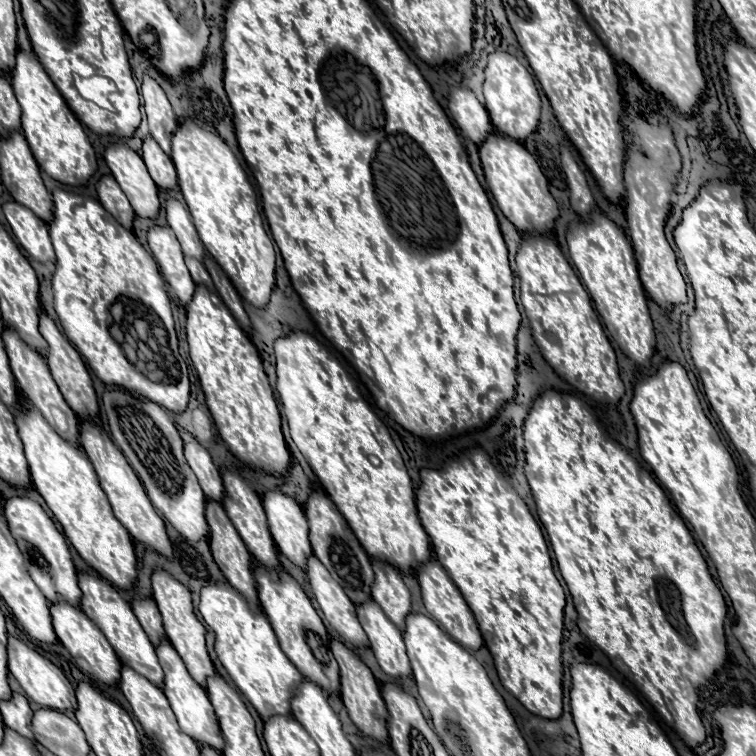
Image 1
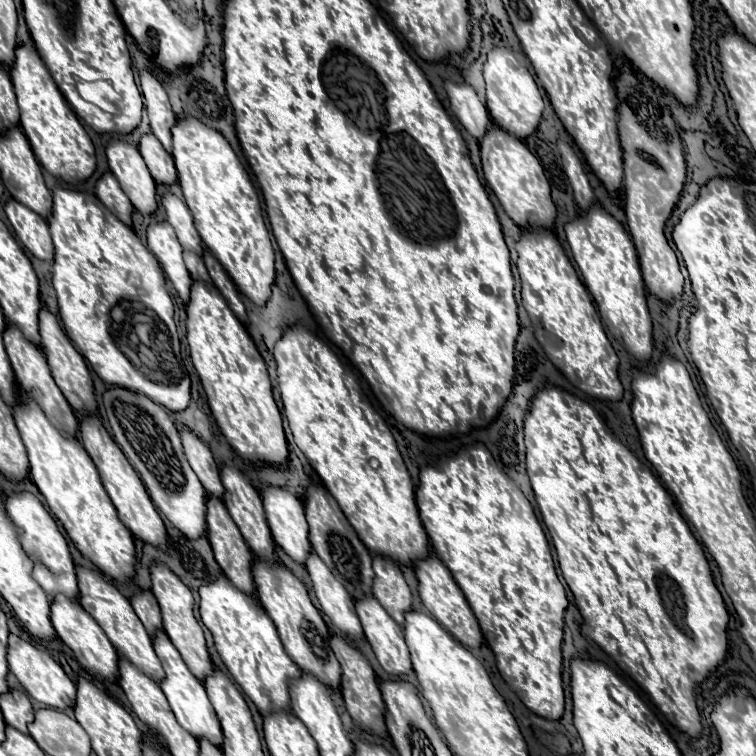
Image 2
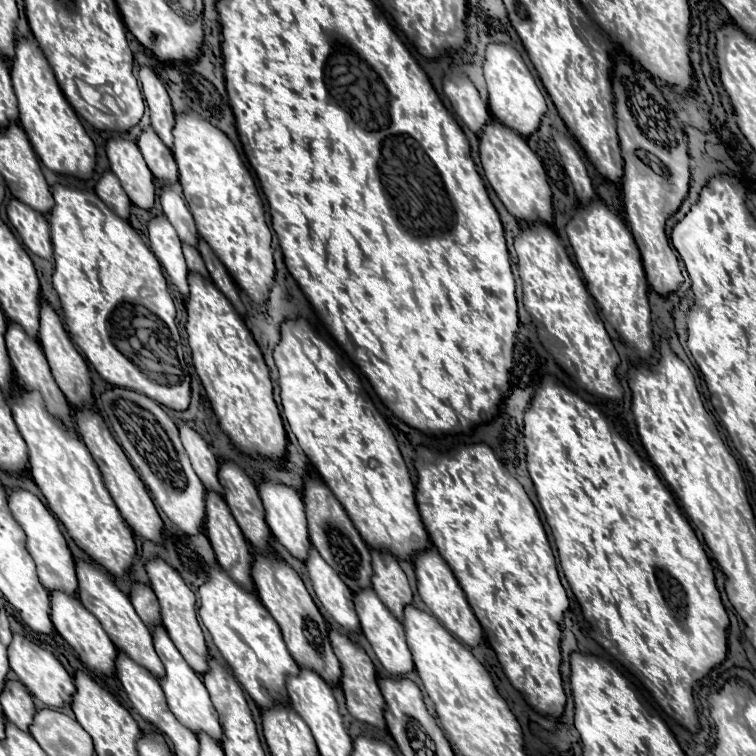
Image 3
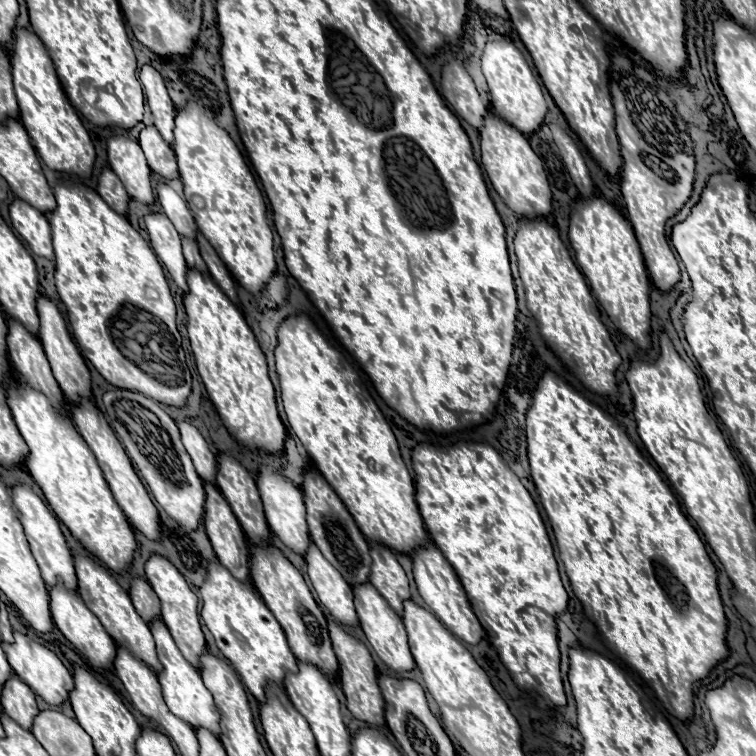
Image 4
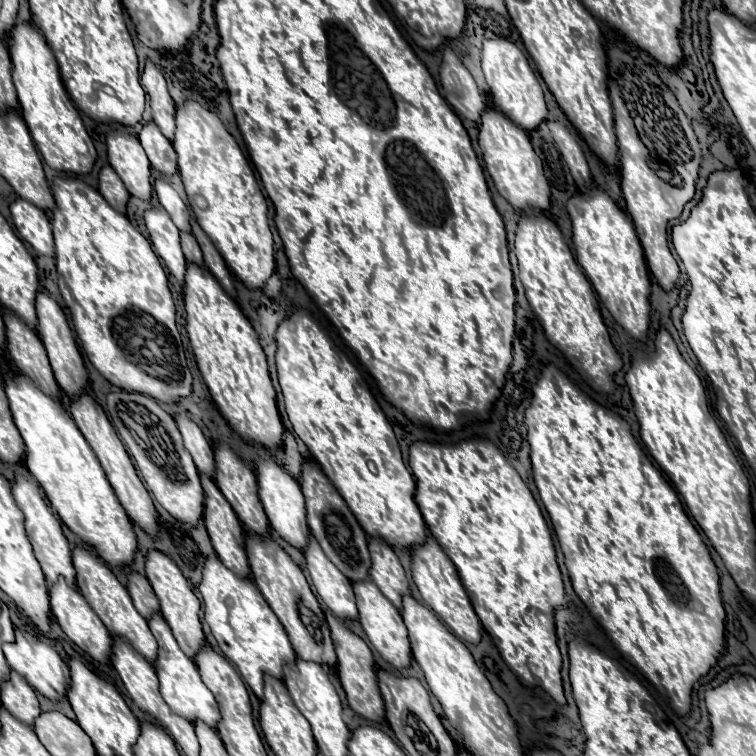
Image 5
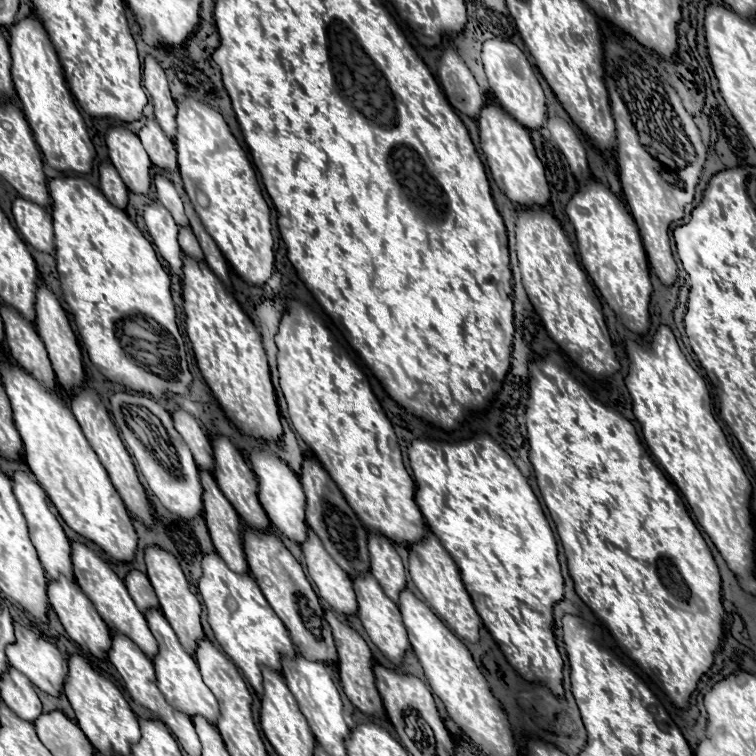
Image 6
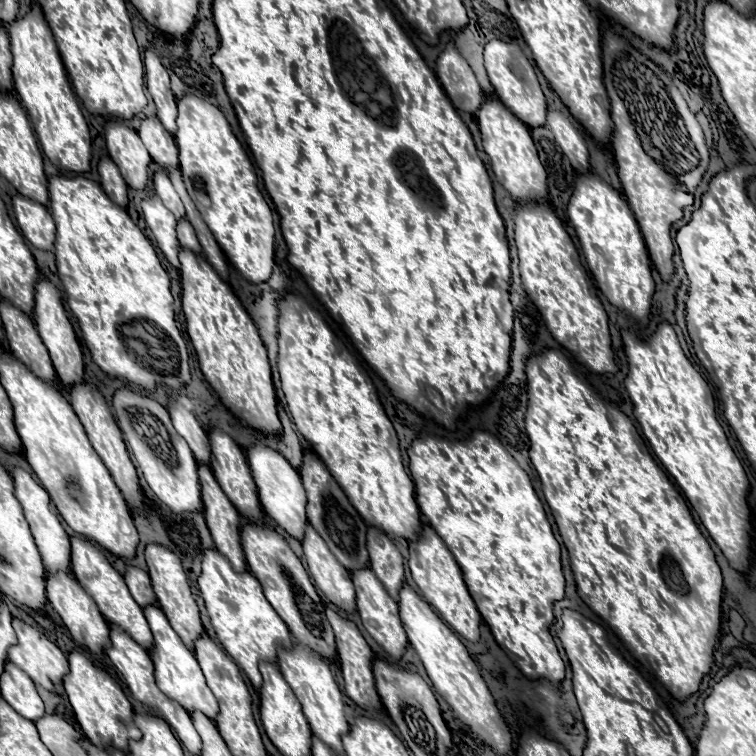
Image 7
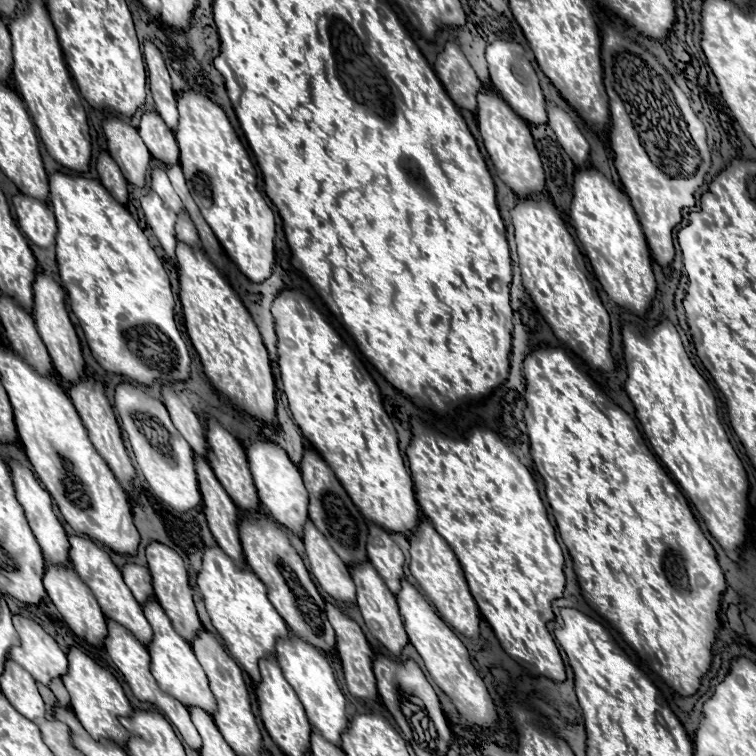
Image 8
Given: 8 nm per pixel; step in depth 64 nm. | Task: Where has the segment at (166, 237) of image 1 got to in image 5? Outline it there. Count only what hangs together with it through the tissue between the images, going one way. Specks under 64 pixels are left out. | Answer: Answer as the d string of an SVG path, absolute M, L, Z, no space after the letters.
M150 208L144 212L144 222L150 234L150 242L156 250L156 254L164 260L170 274L184 284L184 272L186 272L186 258L180 250L180 238L178 228L170 220L168 212L164 208Z

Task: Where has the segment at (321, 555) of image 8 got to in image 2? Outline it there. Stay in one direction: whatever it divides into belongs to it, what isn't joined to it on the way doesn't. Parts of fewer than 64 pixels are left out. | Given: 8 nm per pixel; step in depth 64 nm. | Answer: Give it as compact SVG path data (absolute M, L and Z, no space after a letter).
M314 552L308 556L304 564L312 578L316 598L322 604L324 614L330 616L332 624L340 628L344 634L348 634L350 638L364 638L360 620L354 610L354 600L348 594L348 590L340 582L336 582L334 574Z

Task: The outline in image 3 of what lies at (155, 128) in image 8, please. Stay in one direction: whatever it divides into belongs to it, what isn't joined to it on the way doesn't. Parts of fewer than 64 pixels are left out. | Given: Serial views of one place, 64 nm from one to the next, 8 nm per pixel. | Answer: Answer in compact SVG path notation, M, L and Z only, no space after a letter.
M148 128L140 134L138 138L138 146L146 158L148 168L152 170L152 174L160 180L168 180L168 182L176 182L178 180L178 168L174 162L174 156L170 152L170 148L164 146L164 142L160 142L158 134Z

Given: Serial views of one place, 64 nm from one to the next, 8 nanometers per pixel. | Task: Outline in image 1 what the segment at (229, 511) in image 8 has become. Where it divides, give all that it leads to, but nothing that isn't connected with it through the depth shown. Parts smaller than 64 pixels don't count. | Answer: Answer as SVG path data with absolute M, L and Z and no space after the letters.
M208 500L208 504L206 504L206 520L208 520L208 526L210 526L210 548L212 548L214 560L216 560L216 564L220 566L222 574L226 576L226 580L228 580L236 590L240 590L240 594L244 594L244 598L248 598L248 604L252 606L252 610L260 610L258 592L256 592L256 582L254 582L254 576L252 576L252 570L250 570L252 556L250 556L246 544L242 542L240 534L238 534L236 528L232 526L230 518L226 516L226 510L222 508L220 502Z

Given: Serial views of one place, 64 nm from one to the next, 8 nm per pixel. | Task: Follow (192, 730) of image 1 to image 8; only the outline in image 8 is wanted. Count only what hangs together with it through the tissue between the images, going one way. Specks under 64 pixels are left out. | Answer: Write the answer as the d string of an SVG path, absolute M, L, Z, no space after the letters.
M150 598L146 604L144 604L144 616L148 618L148 622L152 624L154 628L154 638L152 642L148 644L148 652L152 656L152 674L154 678L158 680L158 686L172 694L176 700L184 702L186 706L200 706L202 710L206 710L208 714L214 714L216 710L216 700L210 692L210 686L208 686L208 678L202 670L202 666L198 664L194 652L192 652L192 646L172 628L170 624L170 618L164 614L162 606L156 602L156 598Z

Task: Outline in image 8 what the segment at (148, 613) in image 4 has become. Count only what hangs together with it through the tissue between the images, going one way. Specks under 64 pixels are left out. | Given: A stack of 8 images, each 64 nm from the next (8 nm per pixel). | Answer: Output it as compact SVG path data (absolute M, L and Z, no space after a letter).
M124 564L122 574L124 574L124 582L128 584L128 588L132 590L132 594L136 596L136 600L140 604L146 604L146 600L154 596L154 588L152 588L152 582L150 582L150 572L148 572L146 566Z

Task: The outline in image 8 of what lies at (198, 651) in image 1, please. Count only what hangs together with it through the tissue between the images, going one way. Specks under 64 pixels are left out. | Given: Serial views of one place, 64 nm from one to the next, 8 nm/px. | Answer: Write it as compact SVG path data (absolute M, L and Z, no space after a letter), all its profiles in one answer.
M152 542L146 548L146 558L148 558L148 568L152 574L152 586L154 586L154 596L158 598L160 606L164 608L164 612L168 614L168 618L172 620L176 632L186 640L192 642L192 638L202 630L202 624L198 620L196 608L194 608L194 600L192 600L192 590L188 584L188 572L184 566L184 560L180 558L180 554L176 554L176 550L160 544L160 542Z

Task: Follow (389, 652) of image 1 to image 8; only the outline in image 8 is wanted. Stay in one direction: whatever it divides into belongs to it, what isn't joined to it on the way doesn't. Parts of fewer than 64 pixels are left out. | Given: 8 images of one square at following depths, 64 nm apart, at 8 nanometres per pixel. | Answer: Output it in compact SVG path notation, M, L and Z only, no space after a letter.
M360 562L356 566L350 568L350 574L352 574L352 580L356 584L356 596L358 596L358 606L360 606L360 612L364 616L364 622L366 626L370 628L370 632L394 654L398 656L402 652L402 648L408 644L408 636L406 636L406 630L404 630L404 624L402 624L402 618L398 614L398 604L396 604L396 596L388 590L388 586L384 584L384 580L380 578L380 574L376 572L376 568L370 564L370 562Z

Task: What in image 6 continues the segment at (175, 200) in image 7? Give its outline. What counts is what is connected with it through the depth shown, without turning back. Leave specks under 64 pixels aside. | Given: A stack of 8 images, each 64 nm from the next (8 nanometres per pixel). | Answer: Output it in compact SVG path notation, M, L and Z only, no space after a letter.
M154 176L154 186L156 186L156 196L158 200L172 212L172 216L176 218L178 226L188 226L188 218L184 214L184 206L182 200L178 196L178 192L174 190L172 182L164 176Z

